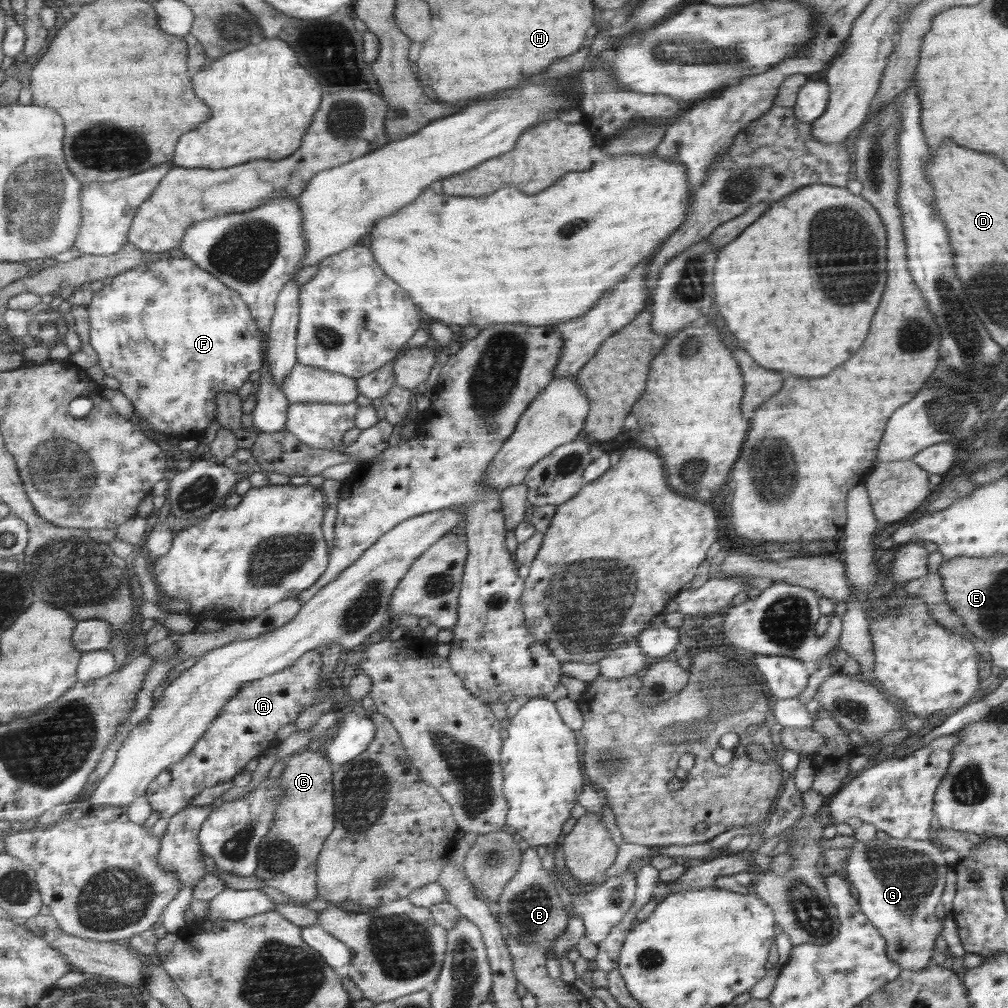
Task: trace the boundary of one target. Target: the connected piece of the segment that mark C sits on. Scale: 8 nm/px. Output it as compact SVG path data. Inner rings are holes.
M303 749L287 759L289 765L279 776L279 786L283 788L283 795L277 804L276 820L273 820L272 828L269 828L269 832L266 833L266 842L262 842L262 854L257 854L258 858L262 858L262 866L257 866L255 875L265 882L265 886L277 888L290 900L304 903L318 898L317 858L335 825L333 795L335 767L326 757L322 758L322 756L316 750L310 752Z

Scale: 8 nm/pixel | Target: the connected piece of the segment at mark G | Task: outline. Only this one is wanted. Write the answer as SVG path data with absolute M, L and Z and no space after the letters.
M910 838L855 840L849 848L844 868L849 882L858 890L858 899L866 918L880 930L886 941L886 954L904 970L928 968L934 942L944 930L934 910L940 902L948 866L942 852L930 841Z

